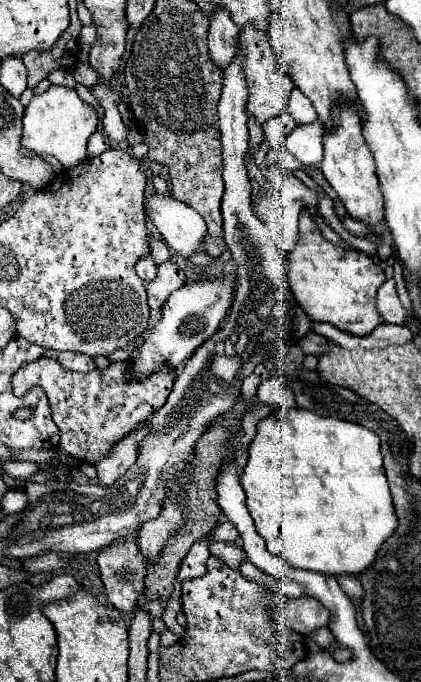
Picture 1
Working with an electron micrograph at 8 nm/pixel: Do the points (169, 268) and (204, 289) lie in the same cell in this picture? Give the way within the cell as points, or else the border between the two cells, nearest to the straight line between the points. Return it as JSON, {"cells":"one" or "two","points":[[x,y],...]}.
{"cells":"two","points":[[157,318],[162,314],[163,306],[169,299],[169,296],[188,282]]}

